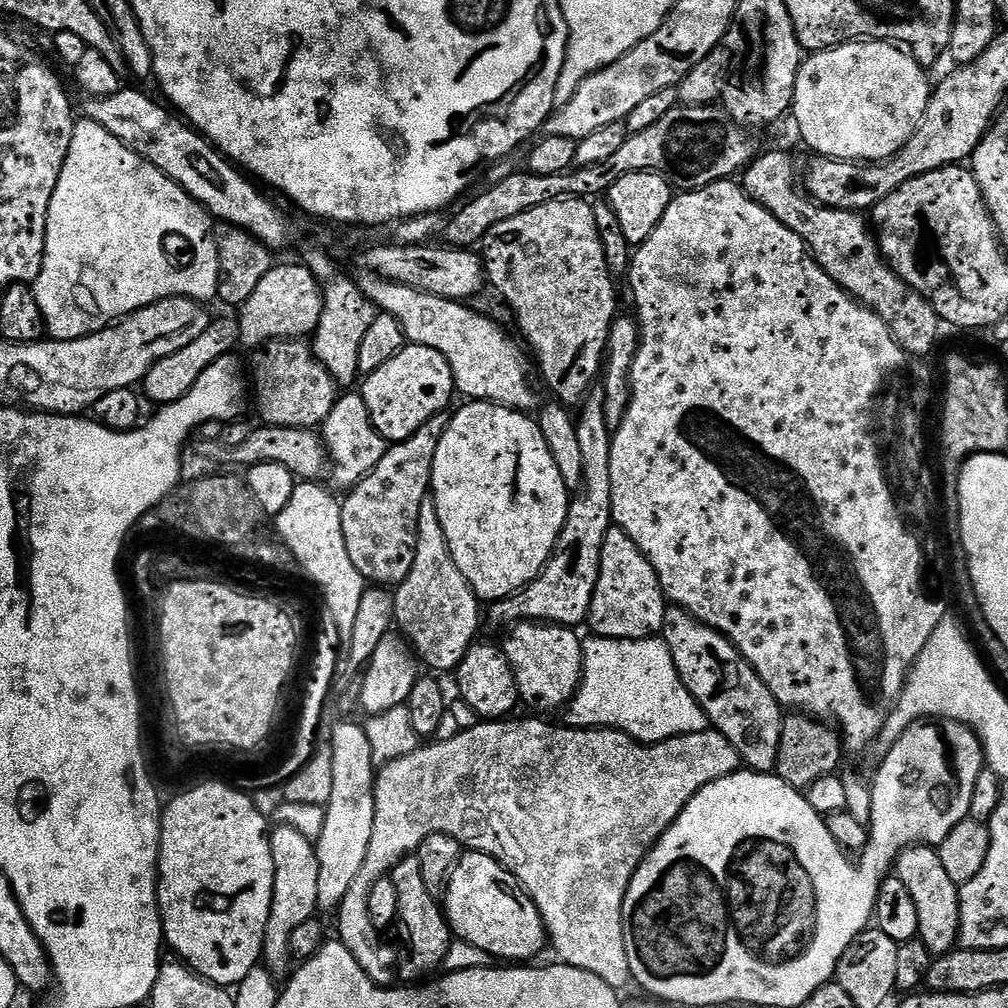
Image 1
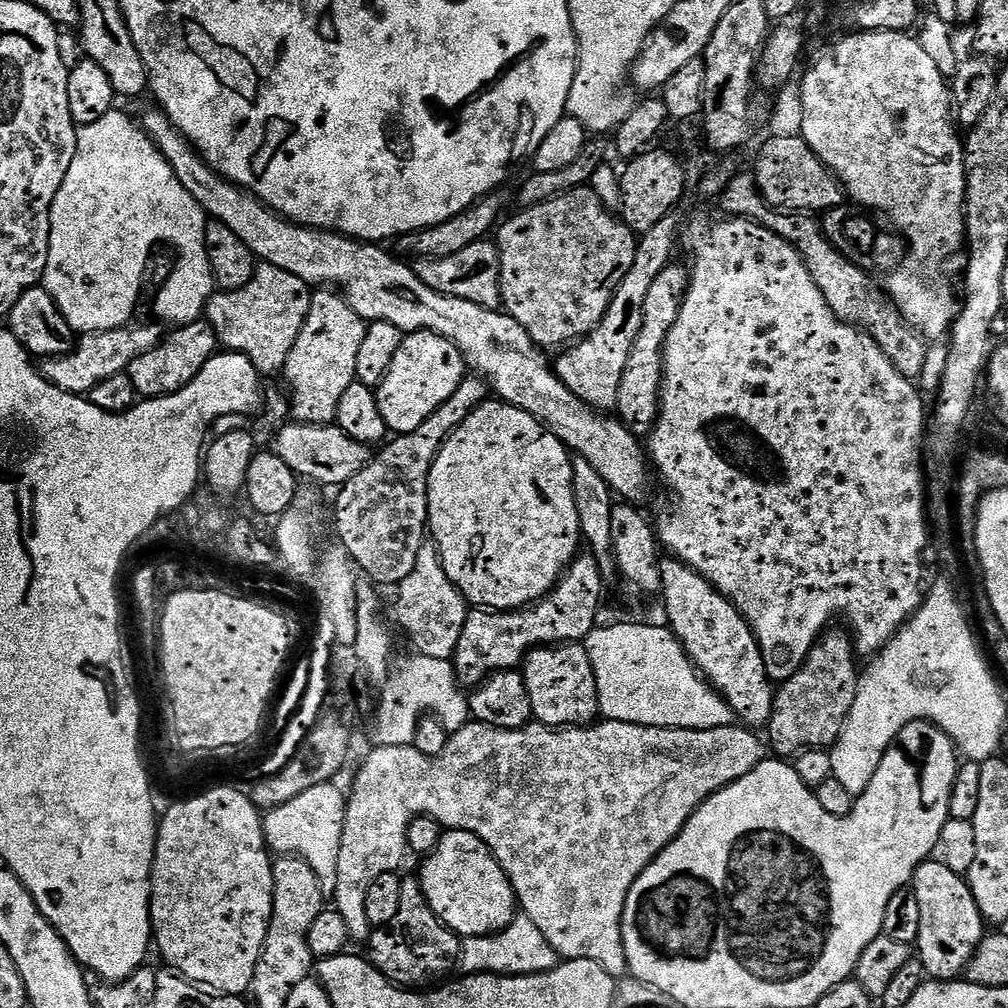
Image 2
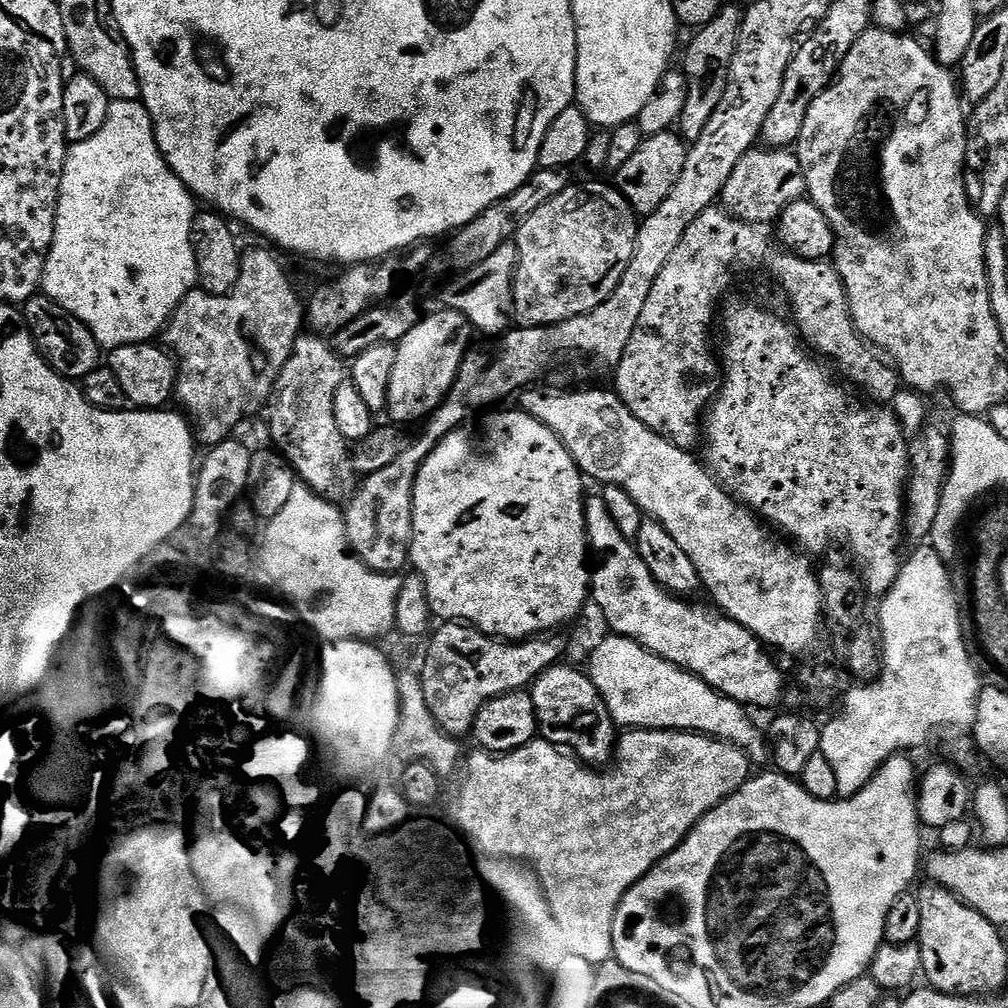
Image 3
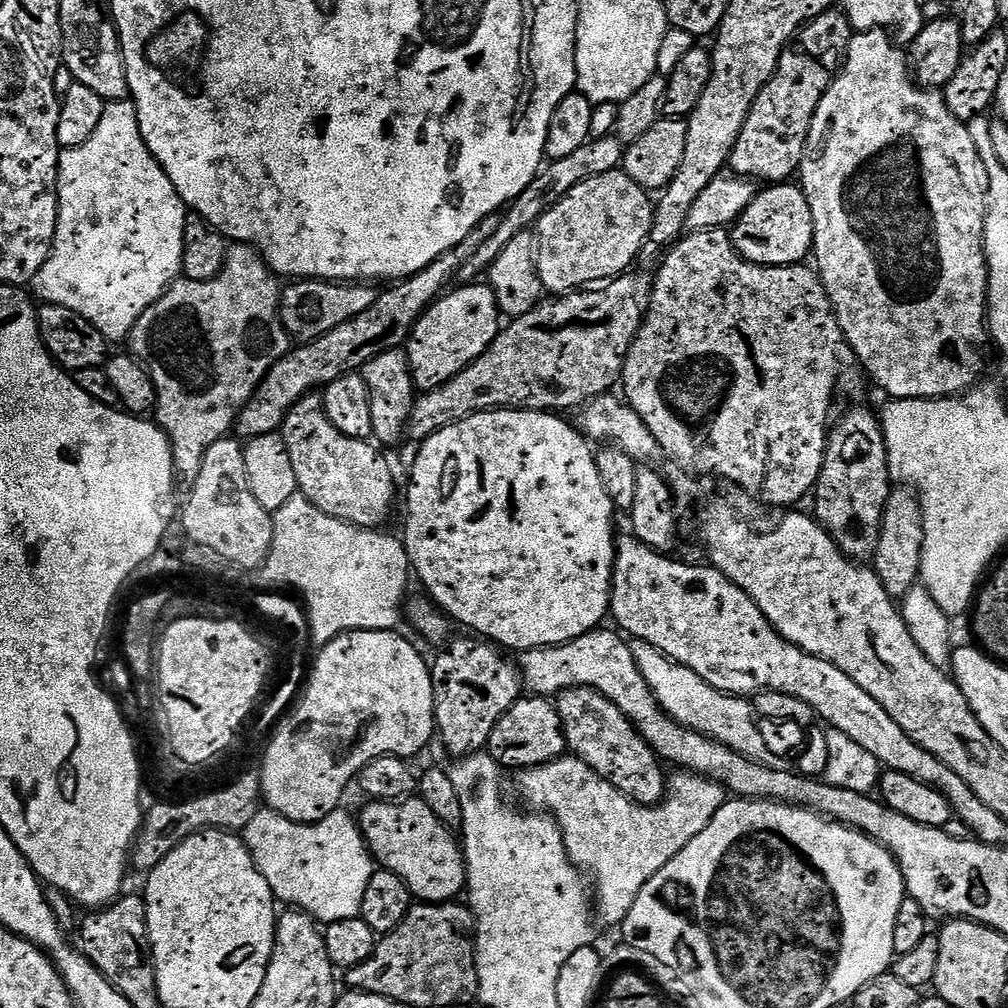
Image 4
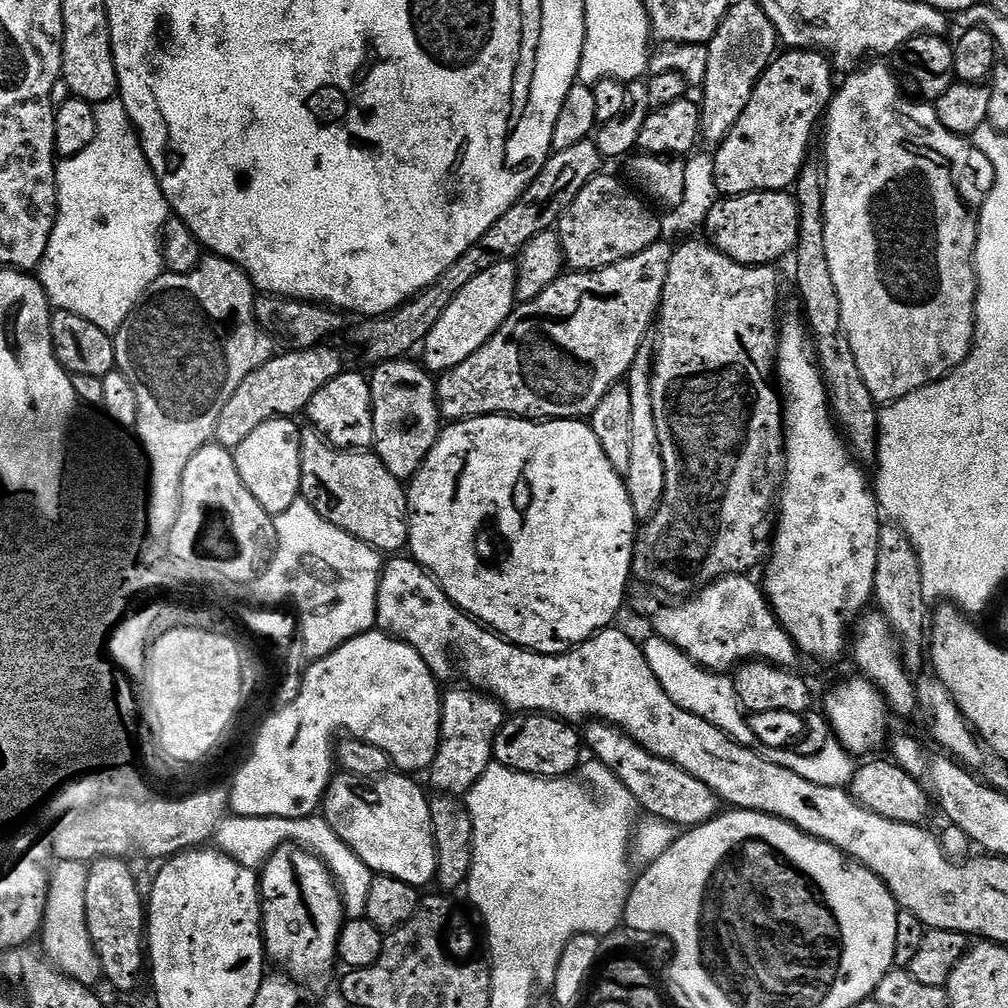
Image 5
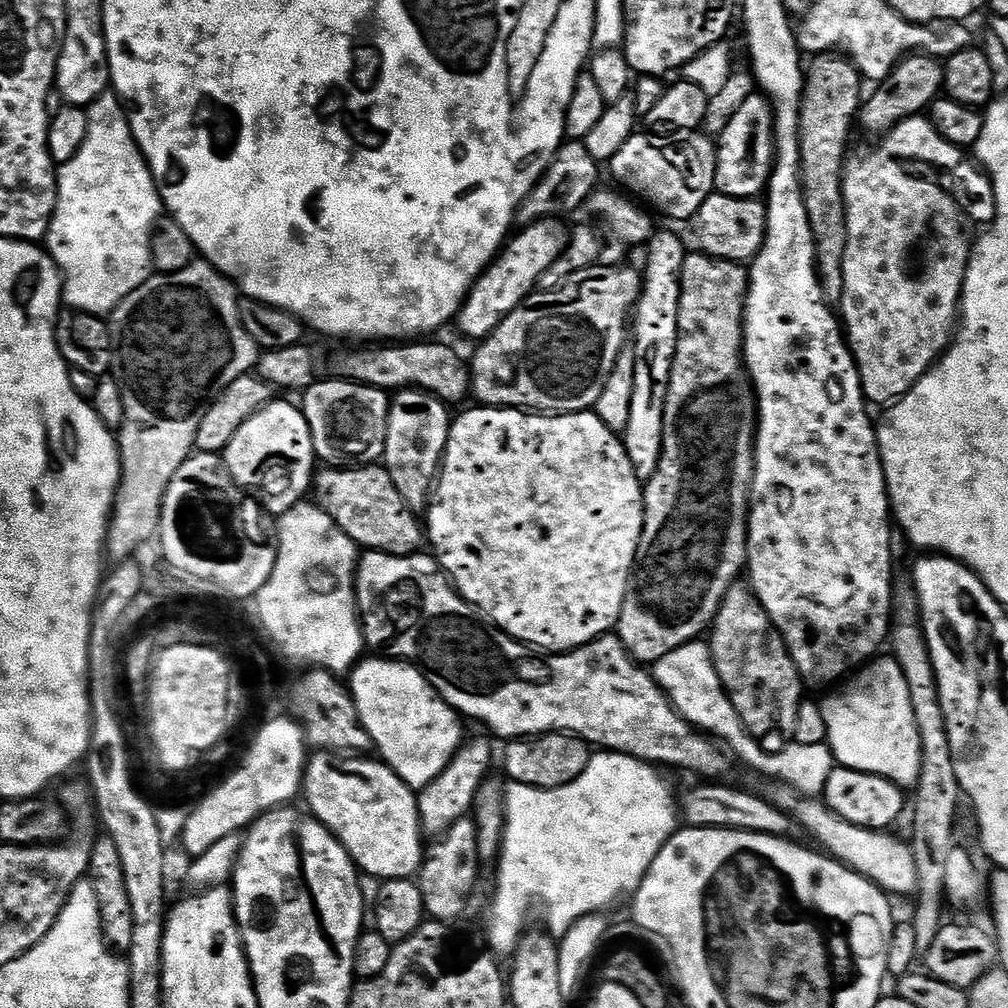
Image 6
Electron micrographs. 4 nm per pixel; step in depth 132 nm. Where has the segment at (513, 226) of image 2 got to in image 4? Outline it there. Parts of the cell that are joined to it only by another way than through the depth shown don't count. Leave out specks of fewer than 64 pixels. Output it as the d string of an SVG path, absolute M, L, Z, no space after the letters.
M622 170L598 174L598 178L590 178L574 186L574 190L570 190L566 198L562 198L554 207L546 210L546 214L542 214L542 218L534 226L538 242L536 251L538 278L542 278L545 293L553 297L567 296L570 292L584 290L589 286L623 276L635 265L632 263L635 262L636 256L638 260L645 244L649 243L653 215L653 197Z

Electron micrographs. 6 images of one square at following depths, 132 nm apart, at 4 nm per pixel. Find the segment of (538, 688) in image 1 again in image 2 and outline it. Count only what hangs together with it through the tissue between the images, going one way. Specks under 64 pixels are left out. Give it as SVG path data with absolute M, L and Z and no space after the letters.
M583 643L536 648L525 656L522 671L532 715L545 728L588 726L600 716L594 666Z

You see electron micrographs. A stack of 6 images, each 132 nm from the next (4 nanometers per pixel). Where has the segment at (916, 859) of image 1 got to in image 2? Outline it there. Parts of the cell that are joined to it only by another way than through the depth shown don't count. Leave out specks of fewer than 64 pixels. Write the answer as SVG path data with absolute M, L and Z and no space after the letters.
M929 858L918 866L910 887L918 898L918 910L922 910L922 923L914 945L918 959L931 979L955 981L959 977L956 975L967 969L976 947L986 935L986 922L977 910L967 879L942 866L942 862Z

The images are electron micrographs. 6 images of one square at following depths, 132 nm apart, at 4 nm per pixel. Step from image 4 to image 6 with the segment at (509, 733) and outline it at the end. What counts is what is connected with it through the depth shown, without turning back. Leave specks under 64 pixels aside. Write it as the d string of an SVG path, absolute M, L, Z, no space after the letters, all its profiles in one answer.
M545 732L543 736L510 740L504 747L504 772L513 784L535 788L566 786L586 770L594 754L587 740L571 732Z

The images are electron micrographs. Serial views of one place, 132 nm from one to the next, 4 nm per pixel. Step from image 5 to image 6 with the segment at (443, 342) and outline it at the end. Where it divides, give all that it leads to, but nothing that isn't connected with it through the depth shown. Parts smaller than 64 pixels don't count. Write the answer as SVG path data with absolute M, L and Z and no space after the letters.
M556 218L540 220L520 230L524 232L517 231L479 276L476 285L468 291L458 317L458 325L470 339L476 340L475 342L483 341L527 296L532 295L542 274L557 260L570 239L569 229L564 229L560 223Z

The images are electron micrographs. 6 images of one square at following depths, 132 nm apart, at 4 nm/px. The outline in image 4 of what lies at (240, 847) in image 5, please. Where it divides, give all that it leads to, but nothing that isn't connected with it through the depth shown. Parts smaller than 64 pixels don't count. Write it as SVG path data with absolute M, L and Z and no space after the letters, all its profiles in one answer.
M264 806L242 831L242 839L252 856L254 866L262 878L266 878L272 895L281 905L295 906L324 926L359 917L362 897L366 894L366 886L374 871L374 857L360 833L359 823L353 817L351 820L344 810L332 812L316 824L295 824Z

